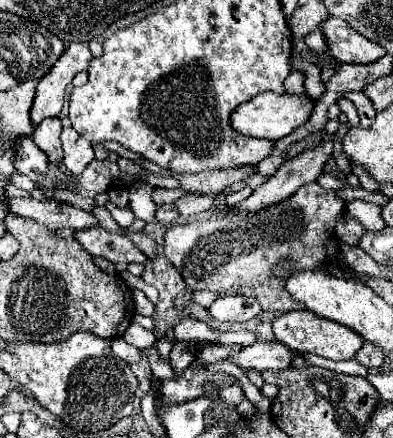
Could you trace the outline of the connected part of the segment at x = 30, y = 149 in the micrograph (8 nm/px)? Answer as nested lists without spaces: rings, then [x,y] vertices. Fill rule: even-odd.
[[[24,137],[24,141],[20,141],[20,159],[16,161],[16,169],[30,177],[36,187],[40,187],[40,181],[48,169],[46,165],[46,155],[40,153],[40,149],[32,141],[28,141],[28,137]]]

